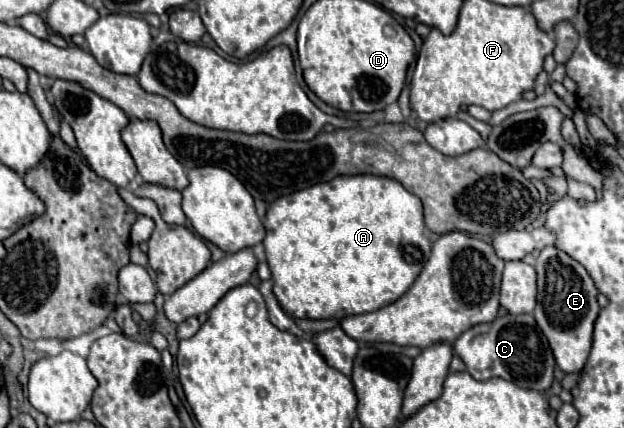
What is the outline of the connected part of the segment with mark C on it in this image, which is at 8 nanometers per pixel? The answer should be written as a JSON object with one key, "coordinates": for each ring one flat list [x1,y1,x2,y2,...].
{"coordinates":[[505,314,497,316,489,324,477,324,453,342,453,350,457,356,461,356,467,372,475,380,489,380,499,376,521,388,539,392,547,390,553,382,555,358,547,344,547,338,539,330,531,314]]}

